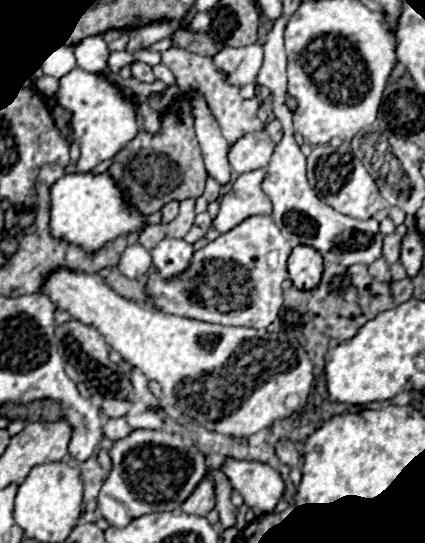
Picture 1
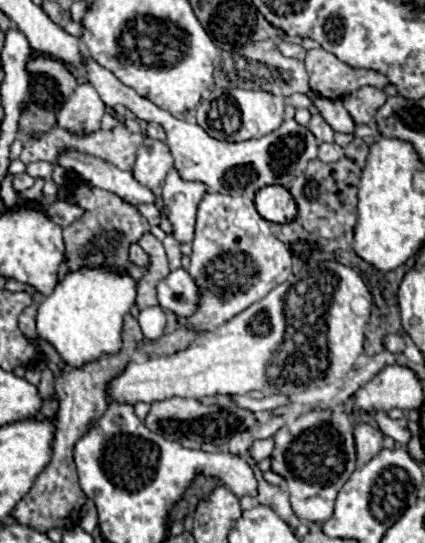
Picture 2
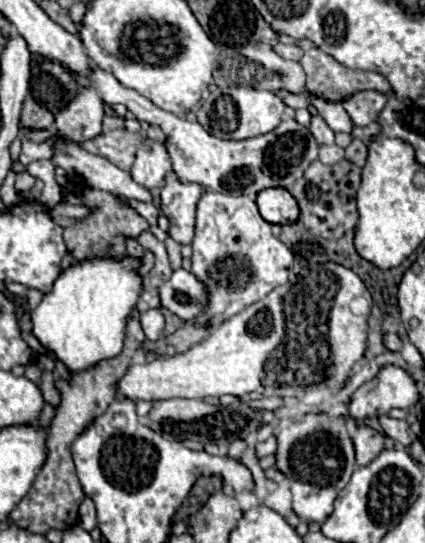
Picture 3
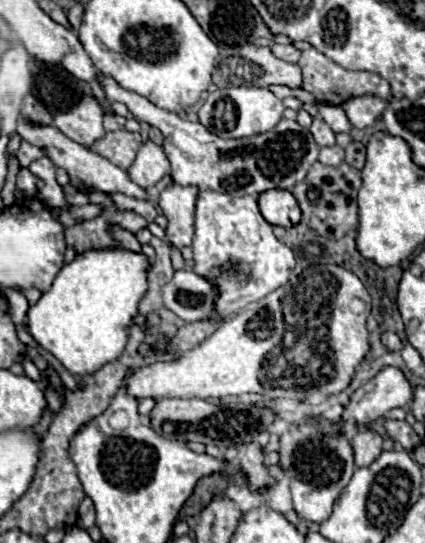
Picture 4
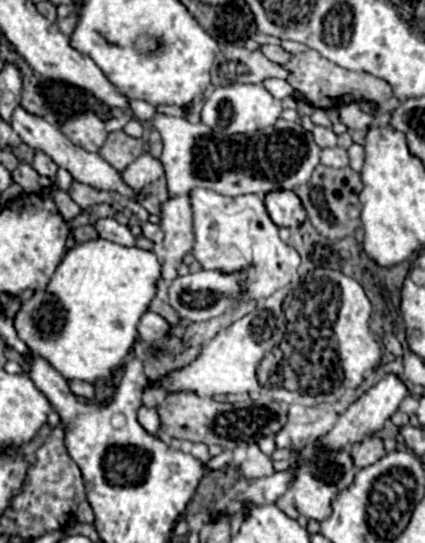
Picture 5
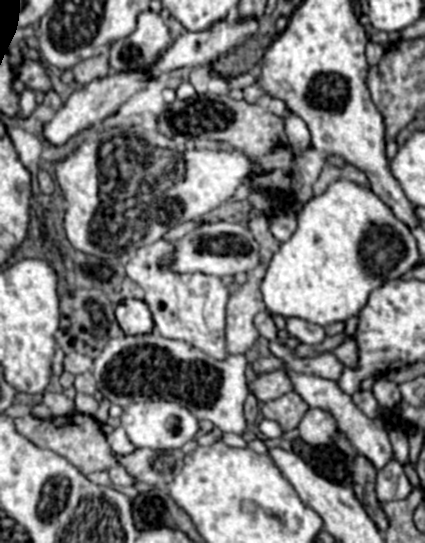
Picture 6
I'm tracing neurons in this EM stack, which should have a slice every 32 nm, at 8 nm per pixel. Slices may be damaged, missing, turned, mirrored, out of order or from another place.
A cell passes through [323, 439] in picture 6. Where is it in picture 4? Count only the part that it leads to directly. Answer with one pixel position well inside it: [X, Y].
[83, 125]

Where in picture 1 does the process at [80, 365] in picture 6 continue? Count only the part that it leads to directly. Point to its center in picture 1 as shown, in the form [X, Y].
[379, 270]

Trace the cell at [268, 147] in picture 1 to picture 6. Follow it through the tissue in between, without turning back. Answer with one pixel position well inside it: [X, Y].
[267, 386]

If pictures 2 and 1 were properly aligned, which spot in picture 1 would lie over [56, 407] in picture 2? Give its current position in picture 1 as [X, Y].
[6, 254]

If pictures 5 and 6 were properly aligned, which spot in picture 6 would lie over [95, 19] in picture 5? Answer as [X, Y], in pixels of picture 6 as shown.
[293, 541]

